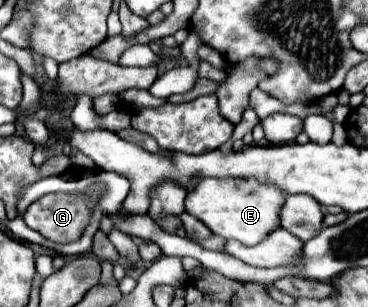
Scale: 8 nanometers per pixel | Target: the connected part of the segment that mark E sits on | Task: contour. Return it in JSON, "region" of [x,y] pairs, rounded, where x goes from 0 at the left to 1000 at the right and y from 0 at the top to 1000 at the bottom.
{"region":[[[563,577],[535,596],[535,609],[508,635],[503,648],[503,681],[552,720],[579,759],[611,772],[611,779],[644,779],[666,798],[693,798],[715,785],[715,772],[731,765],[731,752],[747,752],[764,739],[758,726],[758,694],[774,661],[774,629],[758,622],[742,596],[704,596],[698,583],[595,583],[595,577]]]}

